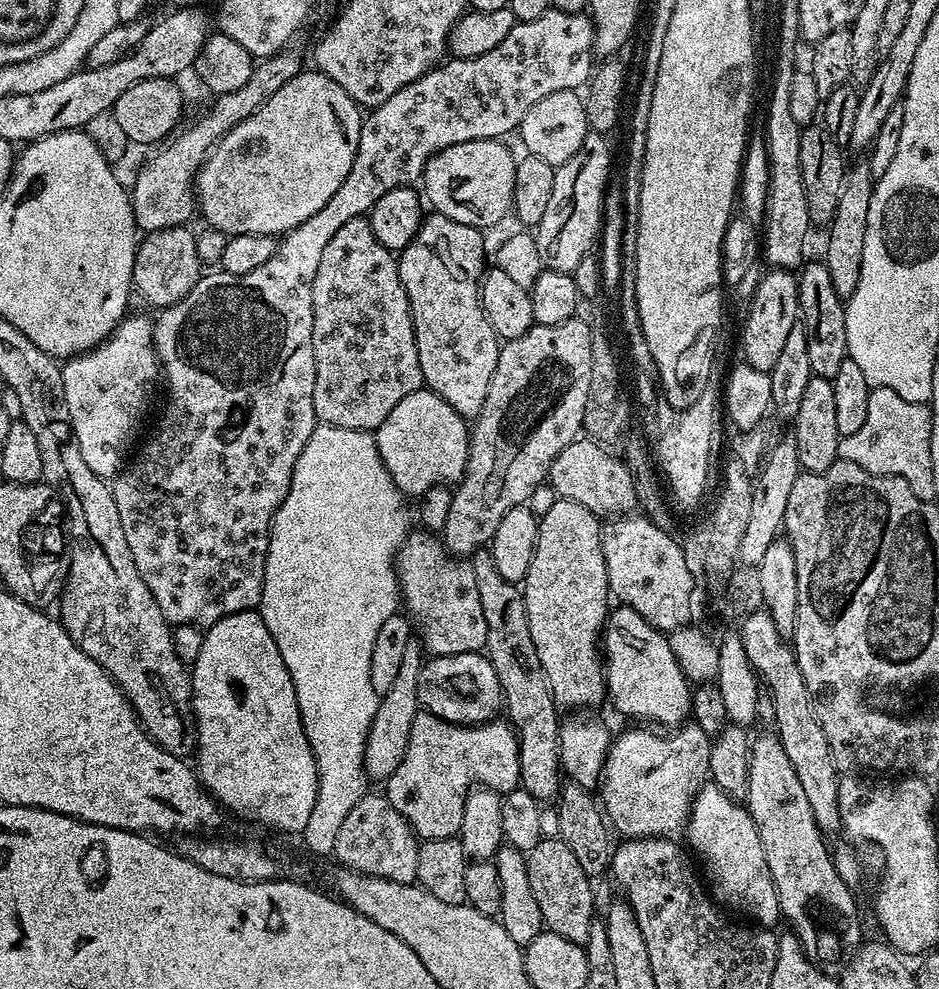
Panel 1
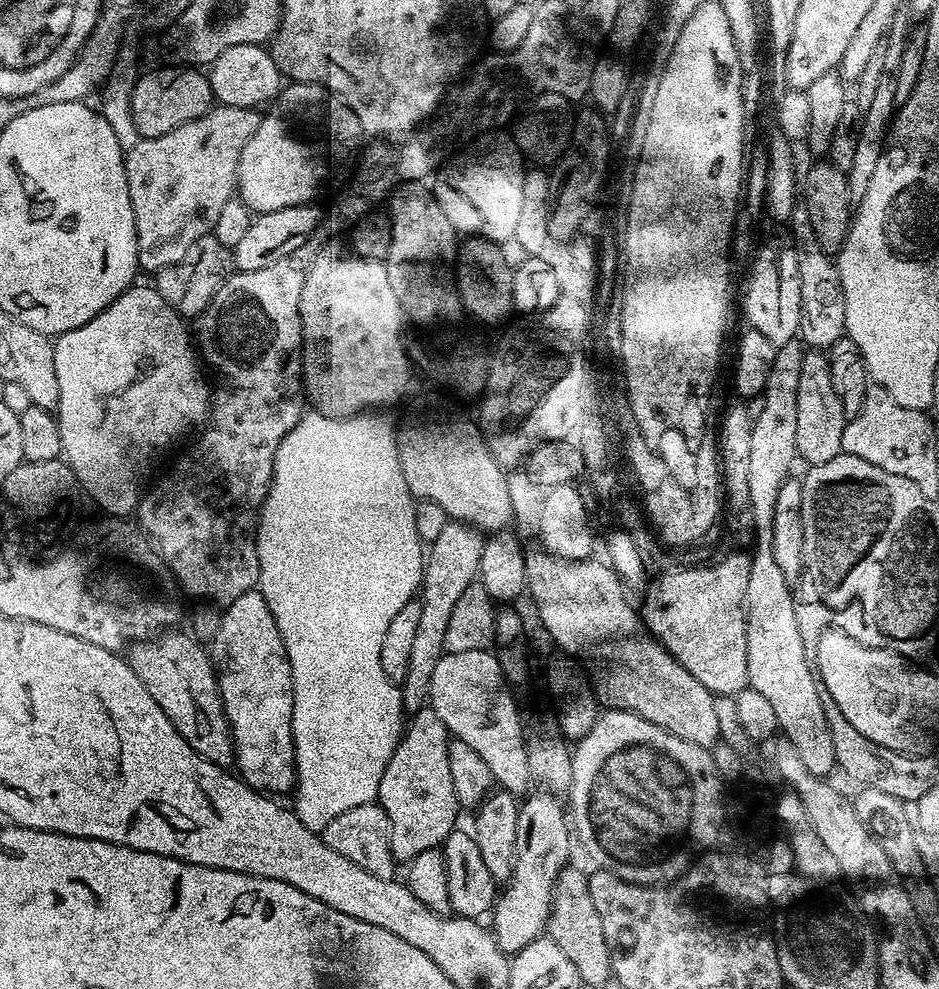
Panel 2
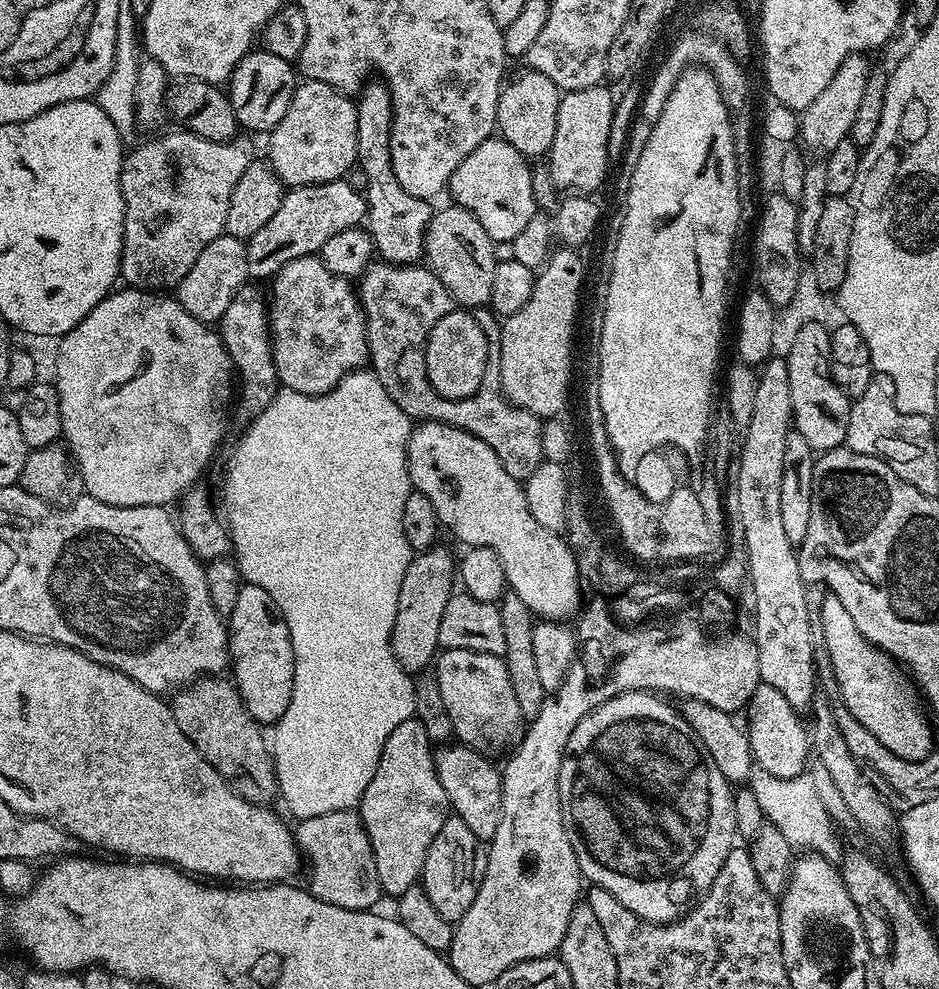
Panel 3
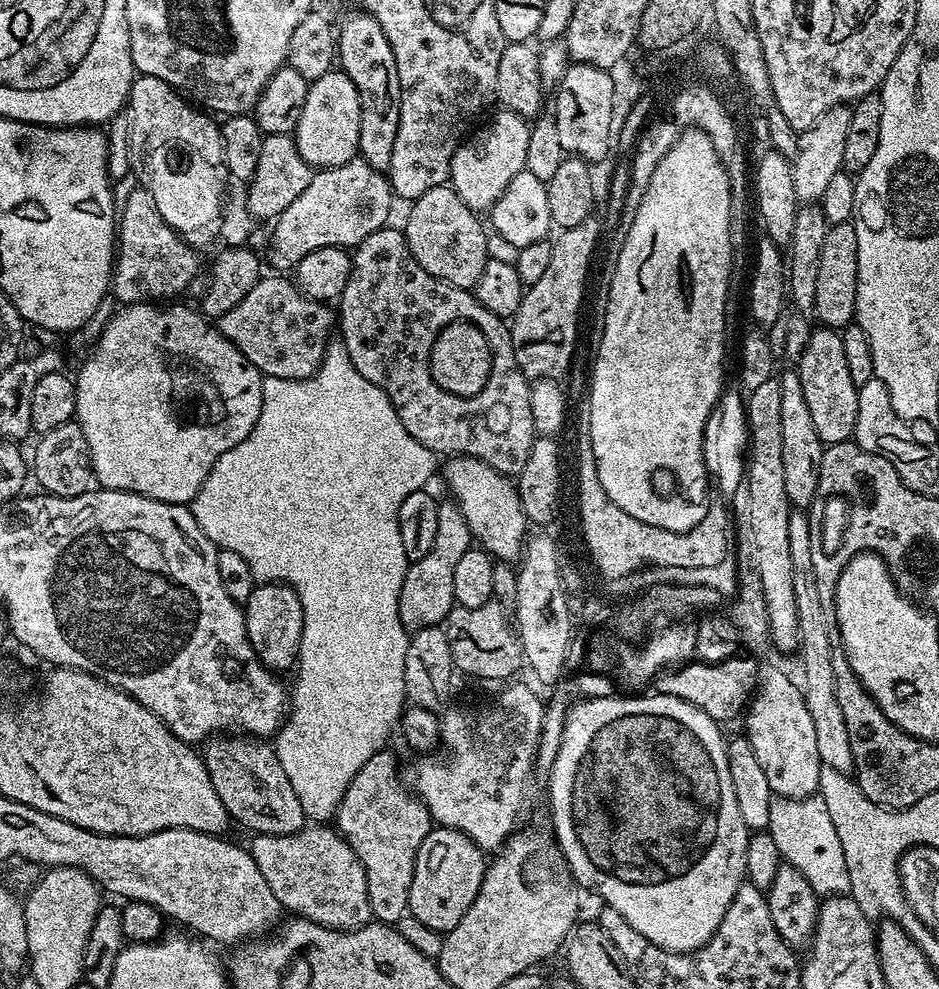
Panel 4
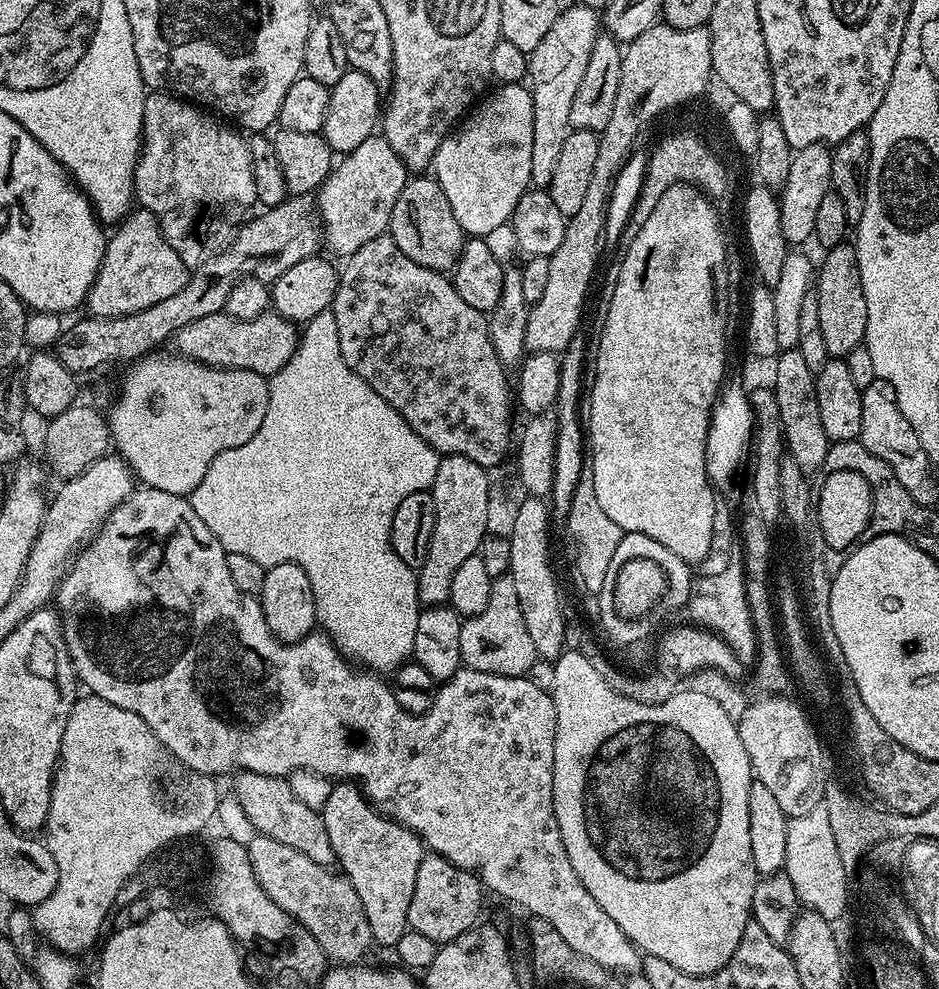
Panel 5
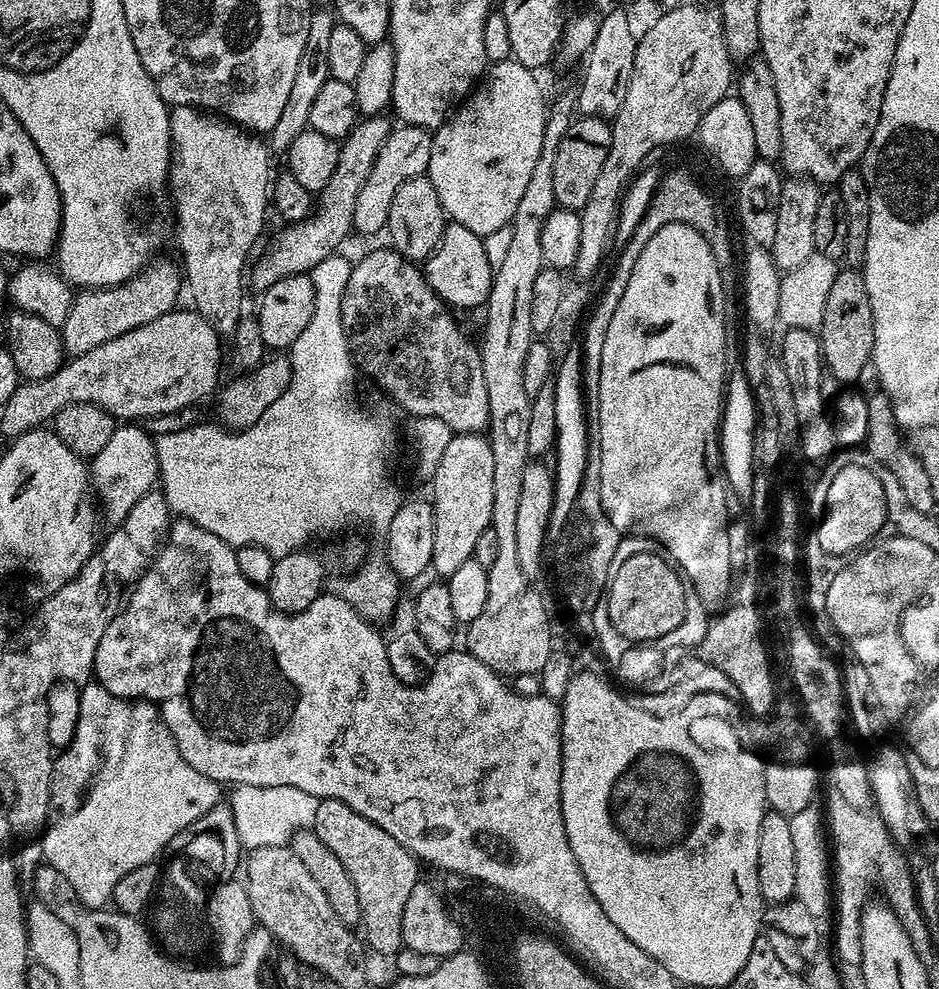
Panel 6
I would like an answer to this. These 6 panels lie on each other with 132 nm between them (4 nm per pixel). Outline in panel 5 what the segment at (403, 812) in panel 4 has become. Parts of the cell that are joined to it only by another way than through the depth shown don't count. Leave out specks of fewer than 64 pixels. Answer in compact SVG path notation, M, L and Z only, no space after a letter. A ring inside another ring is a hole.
M340 782L333 787L332 793L326 798L326 802L324 803L322 815L324 817L324 825L326 826L326 834L330 838L330 846L334 846L336 864L339 871L347 876L348 880L354 886L354 890L358 890L358 902L362 902L362 911L366 913L366 922L370 922L370 934L373 941L377 945L388 944L388 946L394 946L398 942L398 938L402 938L402 934L409 931L408 915L410 914L410 898L414 898L414 878L418 878L418 866L424 861L426 855L426 849L420 837L416 833L411 832L406 826L402 826L398 821L391 820L390 817L383 816L381 812L376 811L368 803L367 796L352 782Z

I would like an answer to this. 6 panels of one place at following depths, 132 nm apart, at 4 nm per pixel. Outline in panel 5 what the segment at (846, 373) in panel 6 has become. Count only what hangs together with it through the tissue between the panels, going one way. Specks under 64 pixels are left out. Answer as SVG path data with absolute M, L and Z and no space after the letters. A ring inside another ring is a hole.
M845 242L827 249L824 261L819 262L814 279L814 295L818 302L818 322L822 325L822 338L826 341L829 357L847 358L850 350L865 343L866 334L866 294L862 290L862 274L858 270L858 254L851 243Z

